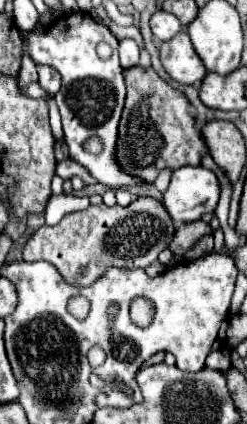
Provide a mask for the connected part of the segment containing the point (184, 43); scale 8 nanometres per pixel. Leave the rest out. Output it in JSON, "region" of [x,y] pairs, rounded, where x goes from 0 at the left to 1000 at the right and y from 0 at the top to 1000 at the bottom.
{"region":[[[729,73],[688,97],[648,101],[648,144],[672,172],[737,200],[802,200],[834,177],[753,73]]]}

